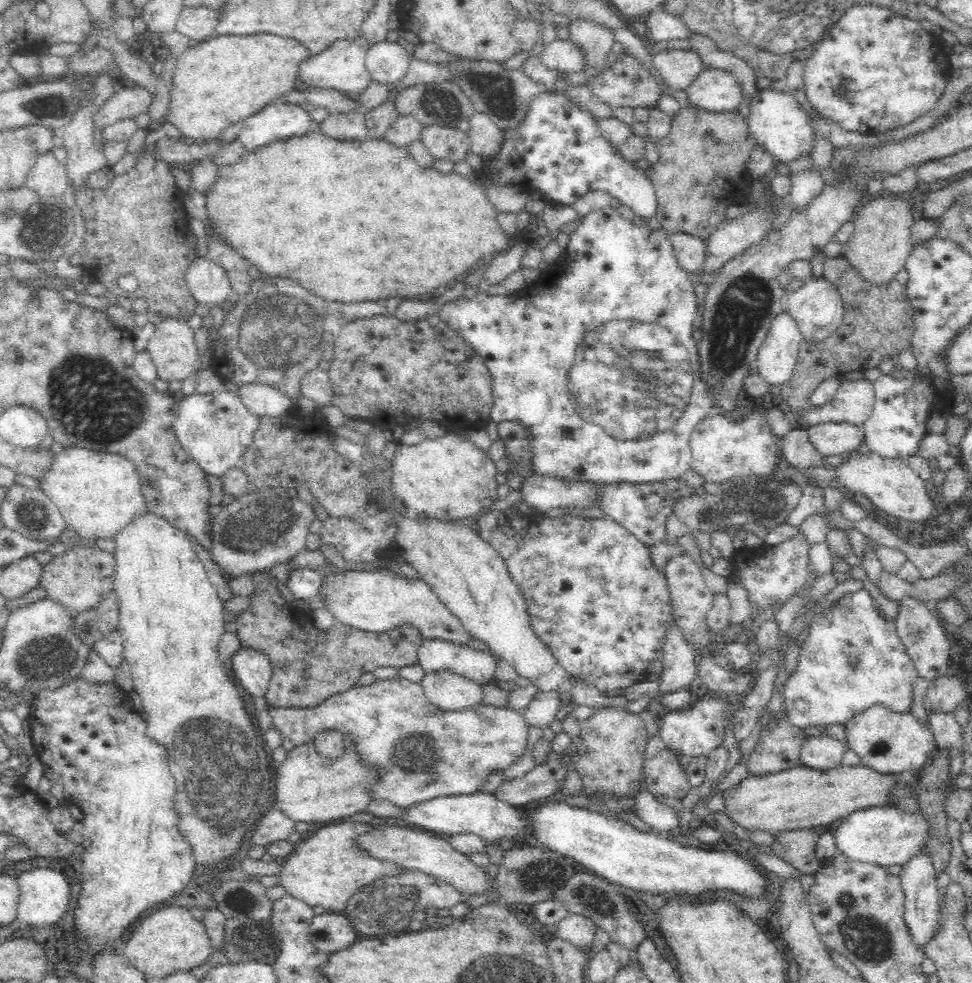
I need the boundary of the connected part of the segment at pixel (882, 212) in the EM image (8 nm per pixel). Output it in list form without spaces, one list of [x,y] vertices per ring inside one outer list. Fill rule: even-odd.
[[[882,193],[863,204],[852,217],[852,222],[854,232],[842,253],[846,263],[868,283],[882,285],[890,282],[905,266],[906,259],[915,248],[910,232],[914,222],[910,204],[901,196]]]

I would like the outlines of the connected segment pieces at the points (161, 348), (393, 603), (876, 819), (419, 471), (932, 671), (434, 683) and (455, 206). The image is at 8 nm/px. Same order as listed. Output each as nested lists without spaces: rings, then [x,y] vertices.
[[[166,316],[159,322],[147,342],[145,348],[156,365],[158,377],[170,383],[173,380],[182,381],[194,371],[195,366],[201,361],[198,348],[194,343],[194,330],[186,320],[174,316]]]
[[[305,548],[282,563],[286,563],[288,572],[292,569],[310,567],[324,574],[319,595],[323,605],[337,624],[375,633],[396,630],[402,626],[412,626],[424,639],[462,645],[472,642],[469,632],[464,629],[458,617],[450,612],[450,609],[438,599],[434,589],[422,579],[401,578],[390,569],[364,571],[352,568],[339,569],[327,560],[320,548],[315,550]]]
[[[894,804],[862,808],[838,821],[835,830],[837,848],[848,859],[880,867],[904,865],[923,851],[930,838],[931,824],[920,808],[902,810]]]
[[[448,429],[444,436],[412,446],[398,442],[391,462],[392,492],[412,512],[440,520],[465,519],[478,516],[498,500],[496,464],[472,440],[461,438],[460,431]]]
[[[904,598],[899,604],[896,620],[897,635],[900,641],[906,645],[906,651],[916,667],[917,673],[926,680],[934,681],[939,676],[946,676],[948,672],[948,660],[950,660],[950,638],[944,634],[941,622],[922,601]]]
[[[438,671],[425,673],[420,681],[427,699],[439,707],[442,711],[462,711],[472,708],[474,705],[483,704],[483,688],[485,684],[478,684],[473,680],[454,674],[450,671]]]
[[[319,129],[305,134],[270,142],[267,146],[256,150],[245,151],[241,158],[232,165],[219,168],[216,181],[204,192],[206,196],[206,210],[211,230],[214,234],[234,248],[238,255],[256,266],[263,276],[282,277],[292,281],[296,280],[302,288],[310,294],[322,296],[329,301],[342,301],[359,303],[362,301],[375,301],[387,299],[390,296],[416,296],[432,292],[441,285],[456,287],[461,277],[473,271],[480,258],[488,256],[486,260],[508,248],[512,235],[507,235],[497,221],[497,211],[494,205],[484,195],[482,187],[471,179],[463,178],[459,173],[442,174],[433,168],[421,168],[413,156],[405,148],[396,147],[385,139],[367,137],[365,140],[338,140],[330,138]]]

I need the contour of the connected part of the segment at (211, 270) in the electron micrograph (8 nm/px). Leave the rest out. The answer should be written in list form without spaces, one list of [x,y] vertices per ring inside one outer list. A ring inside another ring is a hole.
[[[205,256],[188,264],[185,279],[192,296],[210,308],[222,307],[224,300],[234,295],[228,273]]]

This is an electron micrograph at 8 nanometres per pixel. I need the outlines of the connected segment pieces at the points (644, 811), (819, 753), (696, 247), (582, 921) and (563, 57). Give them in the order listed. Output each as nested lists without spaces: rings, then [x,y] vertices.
[[[644,780],[640,782],[640,792],[633,804],[634,814],[642,822],[646,822],[646,824],[656,829],[660,835],[672,836],[673,834],[666,834],[666,830],[672,830],[672,828],[680,826],[678,812],[664,804],[664,802],[658,802],[652,793],[646,791]]]
[[[806,736],[800,746],[801,764],[810,768],[836,768],[842,762],[842,745],[834,736]]]
[[[667,232],[679,265],[687,273],[700,273],[702,262],[707,256],[707,243],[704,239],[691,236],[685,232]]]
[[[569,913],[558,924],[555,934],[574,946],[587,948],[594,940],[597,924],[581,914]]]
[[[556,38],[545,45],[537,62],[543,63],[550,70],[564,73],[584,72],[590,66],[587,64],[584,49],[574,44],[569,38],[566,40]]]

